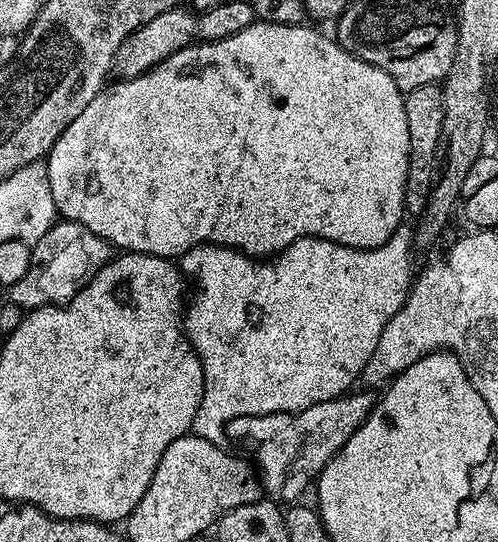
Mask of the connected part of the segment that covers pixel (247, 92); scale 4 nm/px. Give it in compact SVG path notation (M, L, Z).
M256 20L249 28L245 28L228 38L199 40L190 46L181 48L177 52L173 52L173 56L161 60L161 64L154 66L148 74L116 81L116 86L108 85L93 100L89 100L89 104L85 104L81 116L77 116L77 120L73 120L73 124L69 124L69 128L65 128L65 132L61 132L57 144L53 144L53 148L47 154L45 161L49 172L49 188L53 192L53 204L56 211L68 222L82 222L85 228L89 228L89 232L101 236L106 242L110 242L112 247L118 248L120 251L133 254L152 254L158 258L172 260L182 259L188 250L192 250L194 246L204 244L230 246L233 250L240 250L242 254L250 254L252 258L260 260L266 260L278 254L279 251L284 250L289 244L293 244L298 238L324 238L330 242L336 242L342 246L357 248L358 250L372 250L381 244L385 244L385 240L389 240L400 229L399 221L405 218L403 201L405 200L405 180L409 168L409 124L405 124L404 91L397 88L397 84L384 70L361 60L356 54L350 54L344 46L339 45L334 37L326 38L321 31L314 30L313 27L307 25L292 24L286 26L280 22L260 22Z

